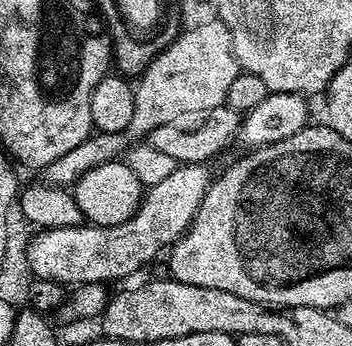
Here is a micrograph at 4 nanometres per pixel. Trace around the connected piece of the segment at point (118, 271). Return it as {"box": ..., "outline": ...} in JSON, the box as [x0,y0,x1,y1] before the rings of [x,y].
{"box":[26,164,212,286],"outline":[[[178,164],[168,178],[156,182],[143,195],[142,203],[132,214],[130,220],[120,222],[116,226],[91,226],[83,222],[78,226],[67,228],[43,228],[35,231],[30,245],[26,248],[26,264],[34,271],[39,280],[55,280],[63,286],[77,286],[88,283],[106,284],[108,280],[122,280],[133,272],[141,270],[145,264],[150,264],[158,256],[158,251],[169,249],[186,233],[194,215],[200,210],[200,202],[210,188],[212,172],[206,164]]]}

